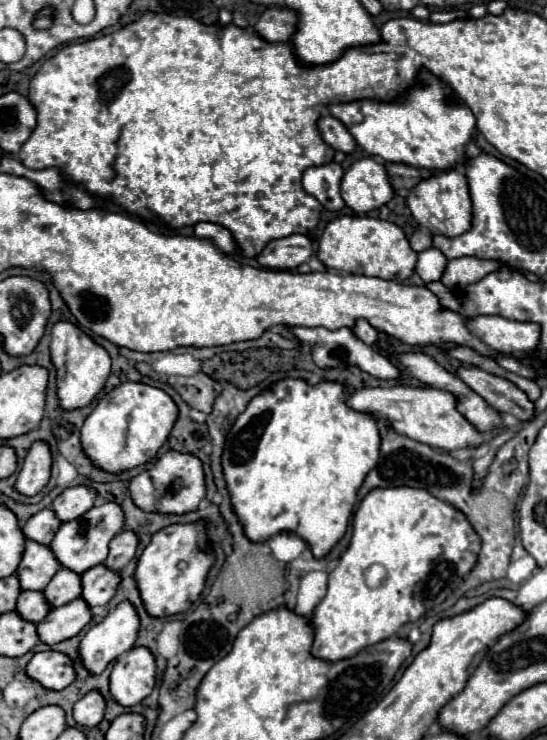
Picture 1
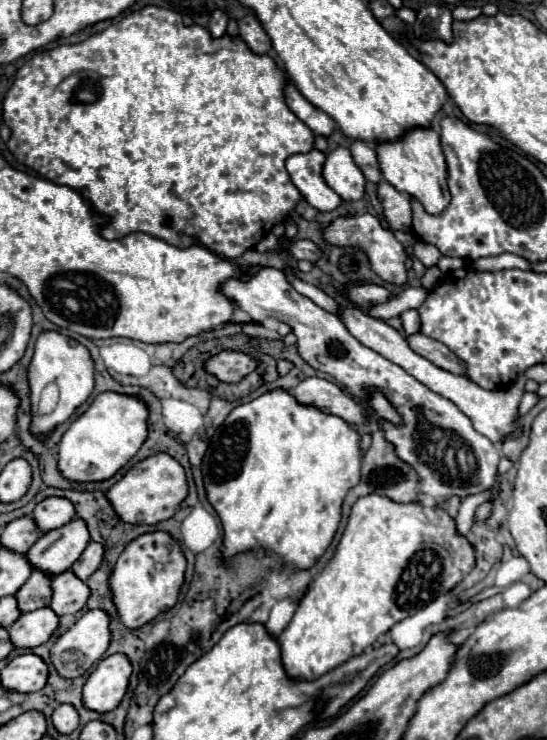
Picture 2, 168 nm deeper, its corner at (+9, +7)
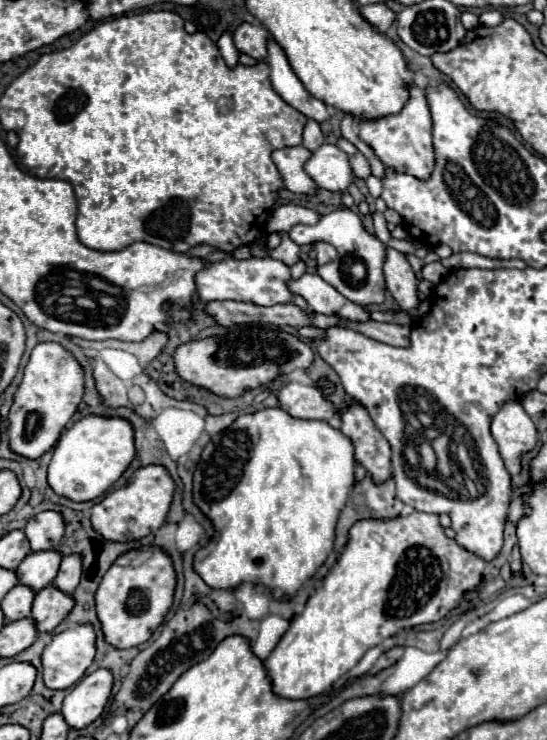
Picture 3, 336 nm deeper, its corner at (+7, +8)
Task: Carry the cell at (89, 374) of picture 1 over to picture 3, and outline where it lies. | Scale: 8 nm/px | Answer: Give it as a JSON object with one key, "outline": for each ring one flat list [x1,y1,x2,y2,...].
{"outline":[[58,342,36,344,24,368,22,384,10,408,10,448,24,458,40,458,60,438,64,426,78,410,84,396,84,370,70,350]]}

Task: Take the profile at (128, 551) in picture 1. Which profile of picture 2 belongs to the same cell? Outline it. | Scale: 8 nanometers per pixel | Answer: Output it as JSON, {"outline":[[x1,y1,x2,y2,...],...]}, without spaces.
{"outline":[[90,543,86,549,84,549,84,553,80,555,80,559,70,567,70,571,78,577,78,579,82,579,82,581,86,581,98,567,100,567,100,557,104,555,104,549,100,549,100,545,96,545,96,543]]}

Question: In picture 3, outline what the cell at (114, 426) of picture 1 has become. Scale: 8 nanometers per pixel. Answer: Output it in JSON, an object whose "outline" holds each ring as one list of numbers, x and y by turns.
{"outline":[[98,414,84,416,64,430,54,446,54,456,48,466,48,484,56,494,62,494,74,502,92,500,124,474,134,454,134,426,130,420]]}

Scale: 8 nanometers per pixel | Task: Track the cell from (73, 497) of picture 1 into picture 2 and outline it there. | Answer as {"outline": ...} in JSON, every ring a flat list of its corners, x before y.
{"outline":[[48,497,40,501,32,513,34,523,42,533,58,529,76,517,74,505,64,497]]}

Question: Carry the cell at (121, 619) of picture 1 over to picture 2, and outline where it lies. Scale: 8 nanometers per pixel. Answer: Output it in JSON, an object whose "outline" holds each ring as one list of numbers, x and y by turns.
{"outline":[[92,609,88,613,84,613,64,635,60,635,54,643,54,647,50,649,50,659,52,665,56,667,58,675,64,679,76,679,82,677,108,649,110,643,110,629,108,629,108,615,100,609]]}

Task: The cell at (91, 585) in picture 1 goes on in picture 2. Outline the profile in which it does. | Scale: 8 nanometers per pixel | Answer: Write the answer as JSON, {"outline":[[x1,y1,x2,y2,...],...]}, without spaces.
{"outline":[[72,571,60,573,60,577,52,577,52,601,50,609,58,615,76,615,88,601,88,585,78,577,72,577]]}

